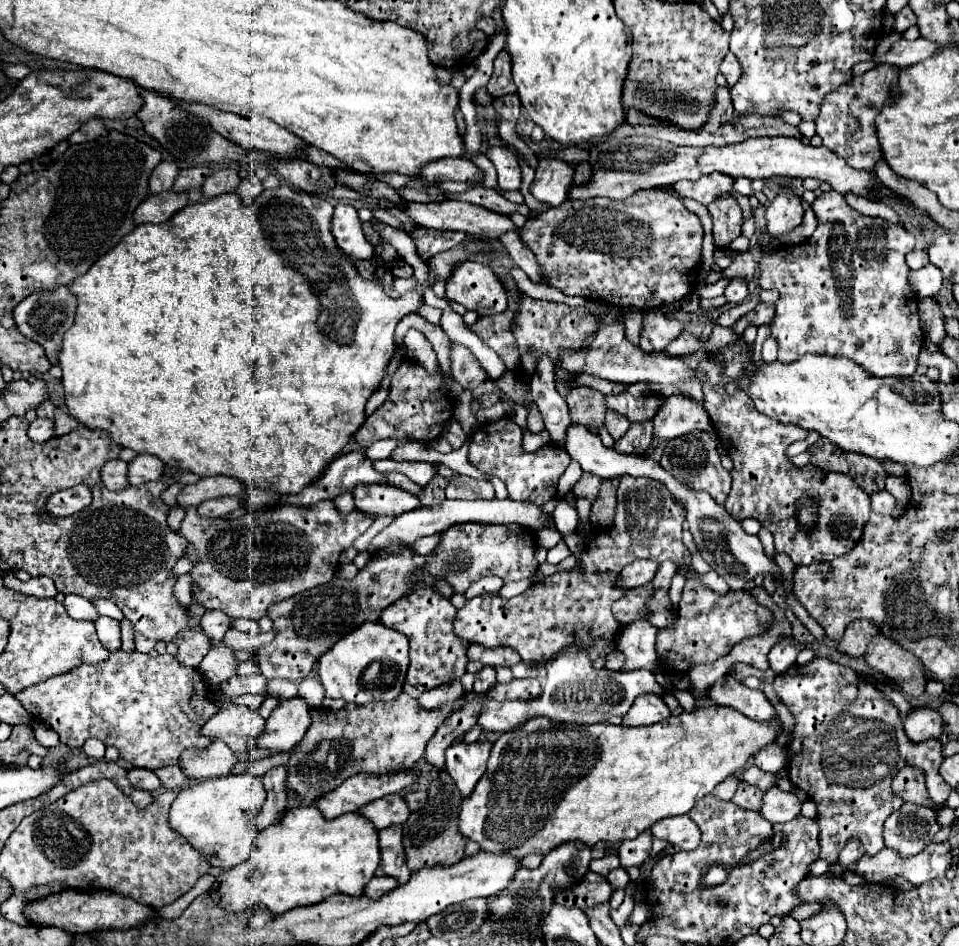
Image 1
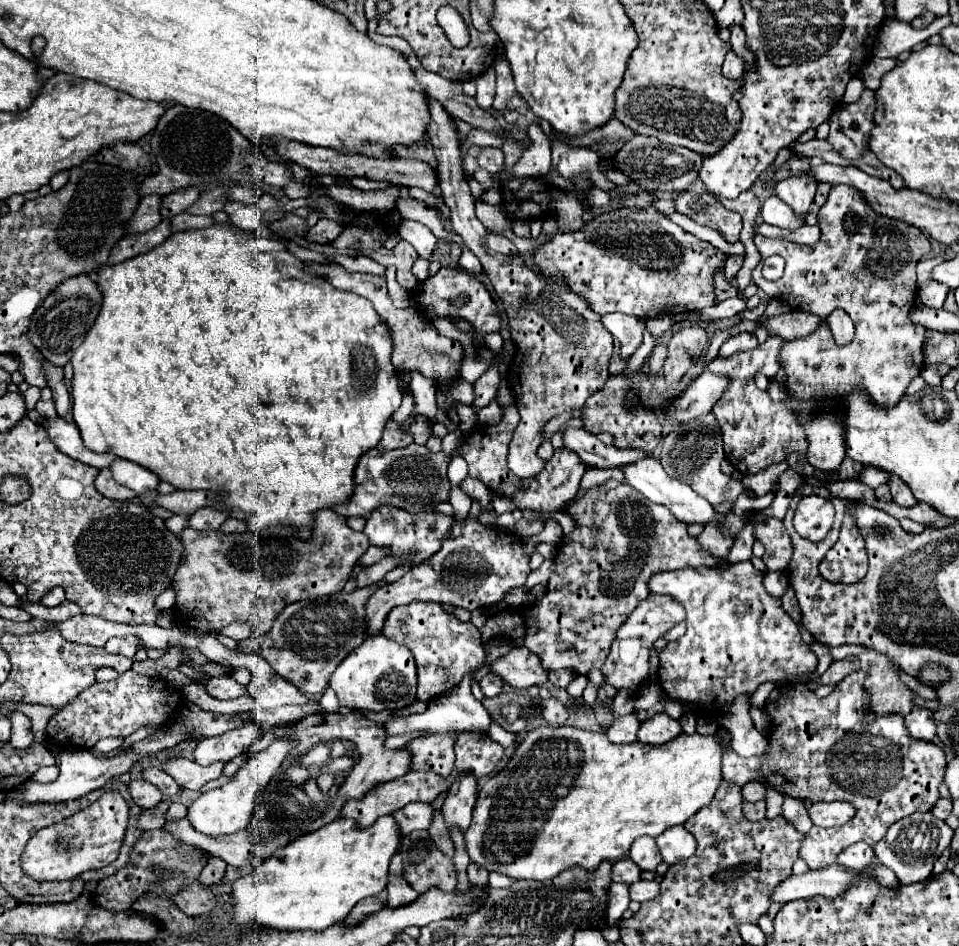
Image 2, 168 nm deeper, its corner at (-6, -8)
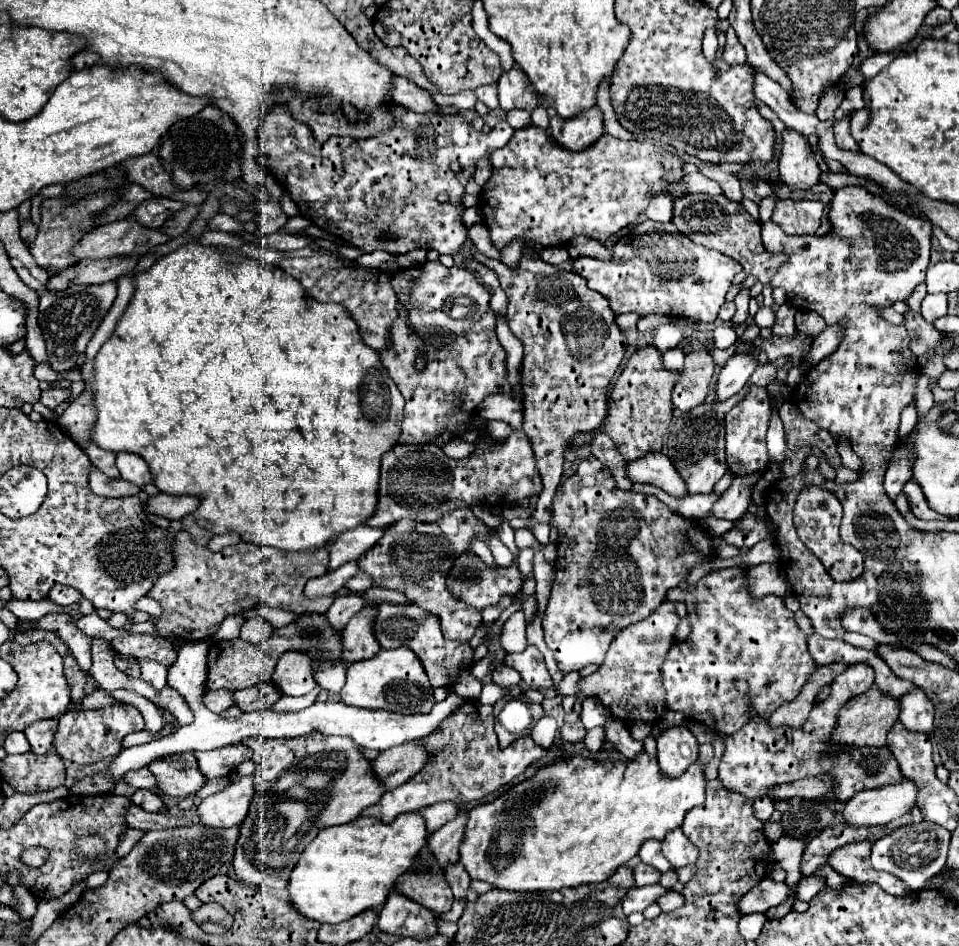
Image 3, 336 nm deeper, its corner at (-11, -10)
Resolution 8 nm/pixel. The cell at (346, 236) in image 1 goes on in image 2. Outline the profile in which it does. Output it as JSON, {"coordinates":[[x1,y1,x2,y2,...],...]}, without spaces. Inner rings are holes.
{"coordinates":[[320,219,312,229,310,233,306,235,310,241,316,241,316,243,322,243,322,245,328,245,332,243,340,233,342,233,344,225,338,225,336,221,326,221,326,219]]}

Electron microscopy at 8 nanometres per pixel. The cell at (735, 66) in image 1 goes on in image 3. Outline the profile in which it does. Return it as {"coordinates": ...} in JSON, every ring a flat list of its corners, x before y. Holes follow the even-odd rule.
{"coordinates":[[731,27,727,29,727,45,725,45,725,51,723,51,723,59,729,65,745,63,745,47,739,43,739,39,737,39,737,35]]}

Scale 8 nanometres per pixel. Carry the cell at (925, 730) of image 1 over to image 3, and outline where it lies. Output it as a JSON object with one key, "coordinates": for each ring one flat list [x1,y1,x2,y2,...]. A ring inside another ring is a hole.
{"coordinates":[[913,687,905,695,899,697,899,719,909,731,921,731,931,733,933,729,933,703,927,699,925,691,919,687]]}

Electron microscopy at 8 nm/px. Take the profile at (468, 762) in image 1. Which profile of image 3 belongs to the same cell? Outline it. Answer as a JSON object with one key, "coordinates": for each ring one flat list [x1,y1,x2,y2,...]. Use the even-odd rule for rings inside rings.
{"coordinates":[[461,811,453,821,445,823,445,827,431,833,427,839,429,851,437,859,443,873,447,865,459,861,459,843,463,841,465,823,467,823,467,811]]}

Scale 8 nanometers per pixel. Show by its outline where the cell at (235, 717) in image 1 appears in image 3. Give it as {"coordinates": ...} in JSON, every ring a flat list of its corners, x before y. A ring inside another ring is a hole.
{"coordinates":[[227,745,221,749,211,749,211,751,197,751,197,765,199,771,207,777,207,779,215,779,215,777,225,777,229,773,233,773,243,761,251,759,253,751,245,745]]}

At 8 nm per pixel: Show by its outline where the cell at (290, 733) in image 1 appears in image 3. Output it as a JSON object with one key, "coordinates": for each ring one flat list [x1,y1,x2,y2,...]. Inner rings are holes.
{"coordinates":[[247,775,229,783,223,791,207,797,197,807,197,815,207,827,233,827,241,825,247,817,249,803,255,793,255,775]]}

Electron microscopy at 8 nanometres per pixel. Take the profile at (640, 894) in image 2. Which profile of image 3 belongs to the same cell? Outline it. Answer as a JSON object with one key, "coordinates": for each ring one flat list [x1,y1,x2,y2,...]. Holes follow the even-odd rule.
{"coordinates":[[669,891,669,893,665,893,663,897,659,897,657,905,659,905,663,911,673,911,673,909,677,909,677,907,683,905,683,895,681,895,681,893,675,893,675,891]]}

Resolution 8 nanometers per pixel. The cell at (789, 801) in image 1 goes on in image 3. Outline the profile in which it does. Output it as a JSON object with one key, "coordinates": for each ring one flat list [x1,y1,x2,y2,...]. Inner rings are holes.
{"coordinates":[[903,777,899,783,855,793,843,809,843,819,851,827,883,827,907,815,915,805,917,785]]}

